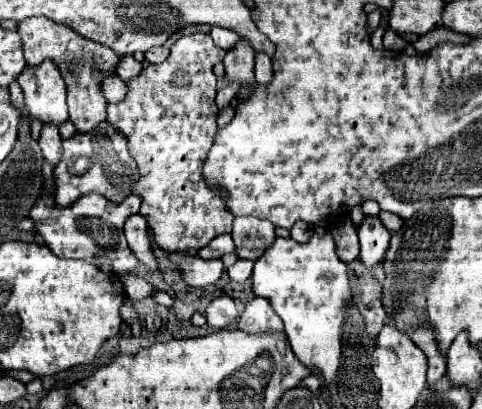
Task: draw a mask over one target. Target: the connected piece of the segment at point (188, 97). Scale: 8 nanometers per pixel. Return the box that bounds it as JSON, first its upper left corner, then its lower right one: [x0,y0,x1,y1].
[107,35,233,253]

